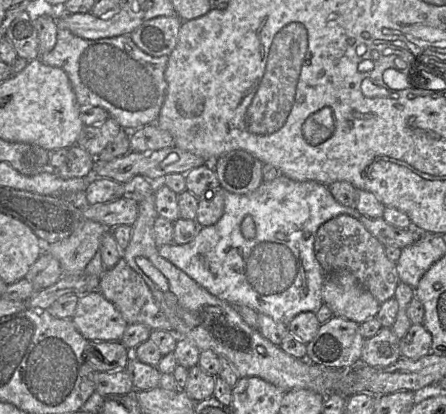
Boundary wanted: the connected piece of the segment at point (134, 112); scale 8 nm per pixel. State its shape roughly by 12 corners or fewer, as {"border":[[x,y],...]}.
{"border":[[58,27],[39,57],[67,74],[80,107],[122,129],[155,123],[169,56],[130,34]]}

